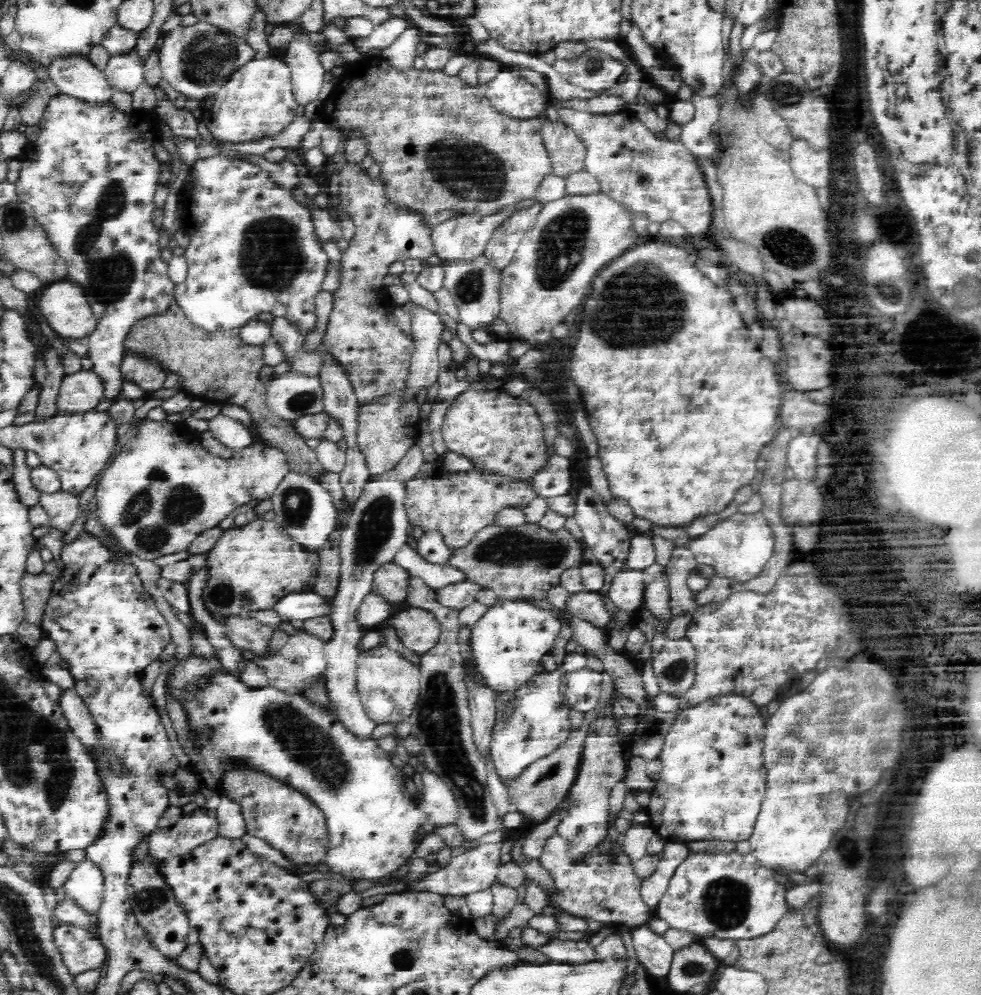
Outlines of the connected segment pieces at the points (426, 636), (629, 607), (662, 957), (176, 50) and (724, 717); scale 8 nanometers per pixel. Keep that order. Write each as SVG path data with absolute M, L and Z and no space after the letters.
M410 607L392 615L394 629L402 644L416 654L428 652L437 642L441 633L439 621L423 608Z
M625 569L613 575L608 596L614 606L636 616L643 606L644 571Z
M646 924L632 929L632 946L649 978L664 978L669 973L673 952L663 936L652 932Z
M211 24L178 25L164 35L158 51L161 75L187 100L209 101L228 82L231 74L256 59L253 48L245 39L220 30Z
M728 694L726 696L718 696L696 705L694 708L687 708L679 711L674 724L665 739L659 760L662 761L663 770L660 781L651 790L651 802L647 809L649 824L662 838L668 843L690 843L694 840L729 840L730 842L738 842L749 840L753 833L755 823L760 812L765 793L767 775L763 766L762 752L765 738L765 721L762 719L757 706L743 696Z

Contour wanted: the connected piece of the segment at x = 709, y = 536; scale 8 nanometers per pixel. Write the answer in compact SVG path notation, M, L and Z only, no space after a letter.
M760 511L750 514L737 512L720 520L708 532L688 542L697 563L713 566L719 577L734 578L746 582L756 578L772 555L774 541L766 519Z

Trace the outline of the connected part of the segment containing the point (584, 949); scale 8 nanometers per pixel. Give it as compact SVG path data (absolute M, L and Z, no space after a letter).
M584 940L547 942L540 947L540 951L556 963L590 964L590 962L599 961L594 948Z

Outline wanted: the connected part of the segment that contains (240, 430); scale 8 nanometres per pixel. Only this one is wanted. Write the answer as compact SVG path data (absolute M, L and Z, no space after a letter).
M218 413L208 423L208 432L220 444L227 446L230 450L239 451L252 445L252 434L248 428L244 428L240 422Z

